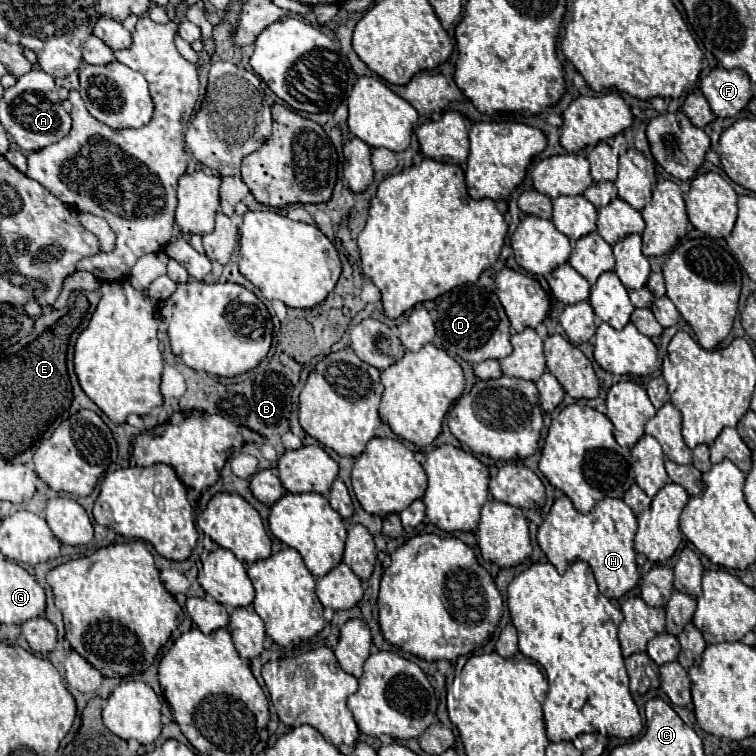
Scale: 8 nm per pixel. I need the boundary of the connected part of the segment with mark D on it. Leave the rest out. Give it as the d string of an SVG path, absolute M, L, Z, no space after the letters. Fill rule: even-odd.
M477 284L459 286L459 288L447 292L445 296L441 296L441 302L435 308L433 318L435 318L437 336L441 340L441 346L449 354L463 358L469 364L479 364L489 358L503 360L513 350L511 342L509 342L511 324L509 324L509 318L503 310L499 298L493 292L489 292Z

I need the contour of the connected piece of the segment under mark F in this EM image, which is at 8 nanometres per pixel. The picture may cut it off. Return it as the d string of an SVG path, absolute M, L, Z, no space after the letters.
M739 68L711 70L711 74L701 80L701 92L707 98L713 114L721 118L739 114L749 104L749 96L753 98L751 80L747 72Z

